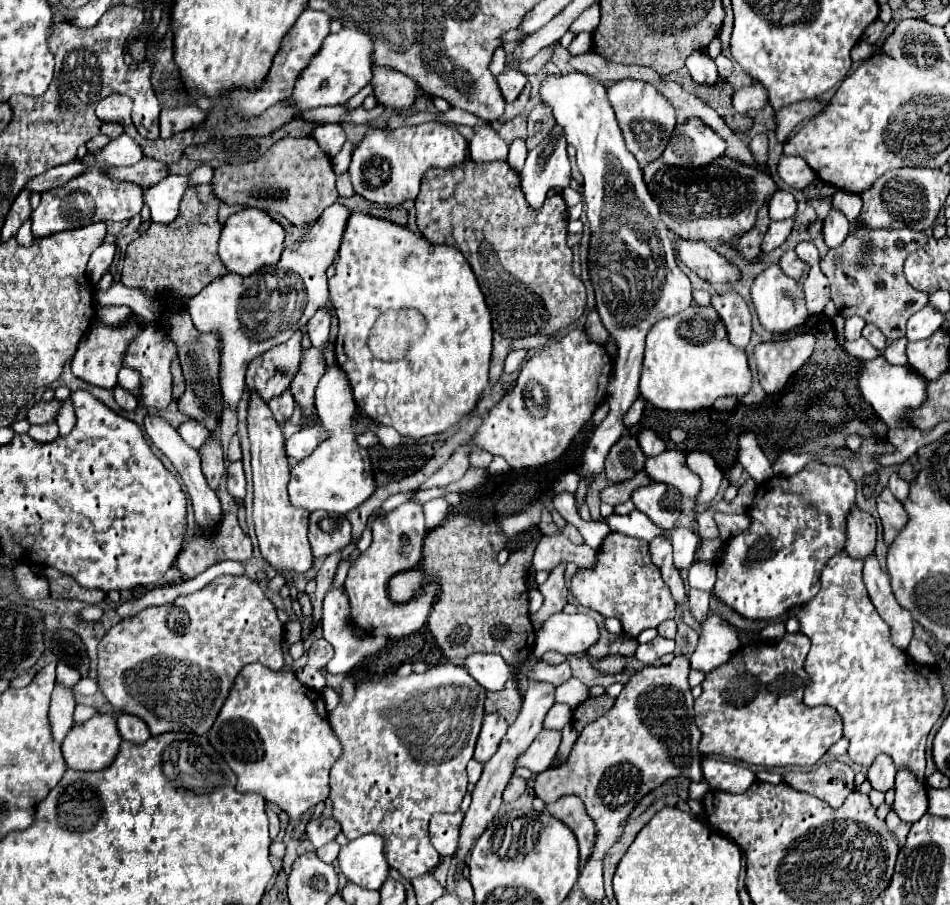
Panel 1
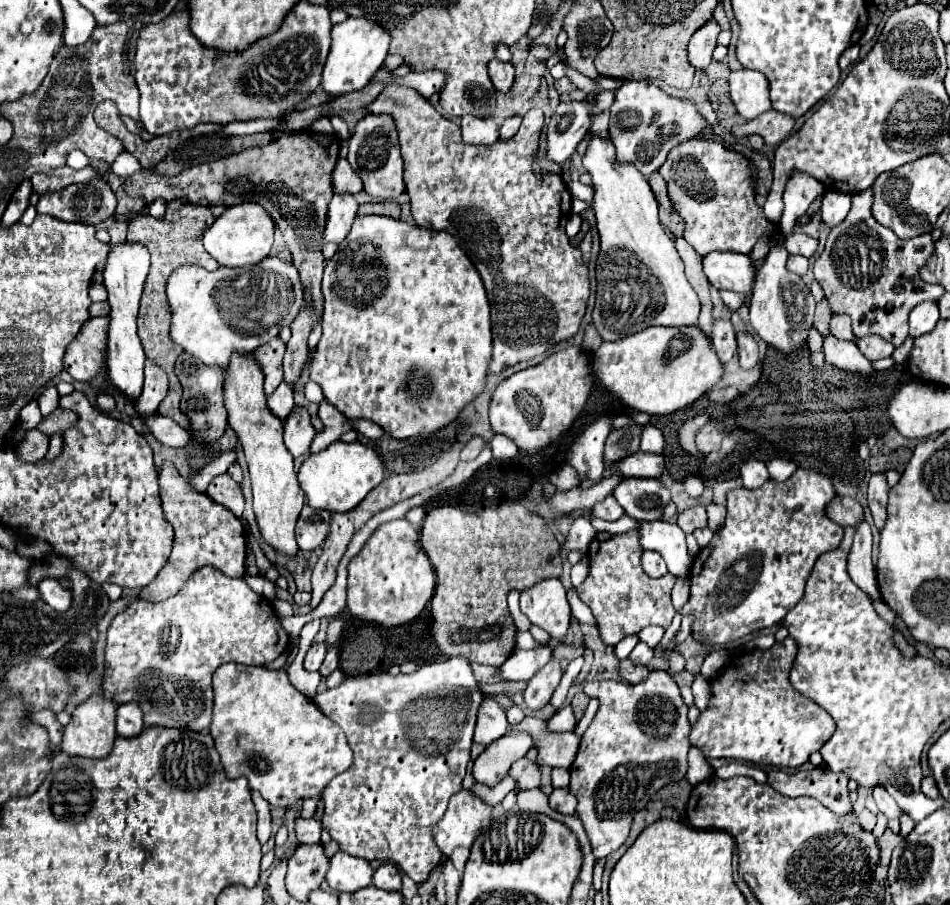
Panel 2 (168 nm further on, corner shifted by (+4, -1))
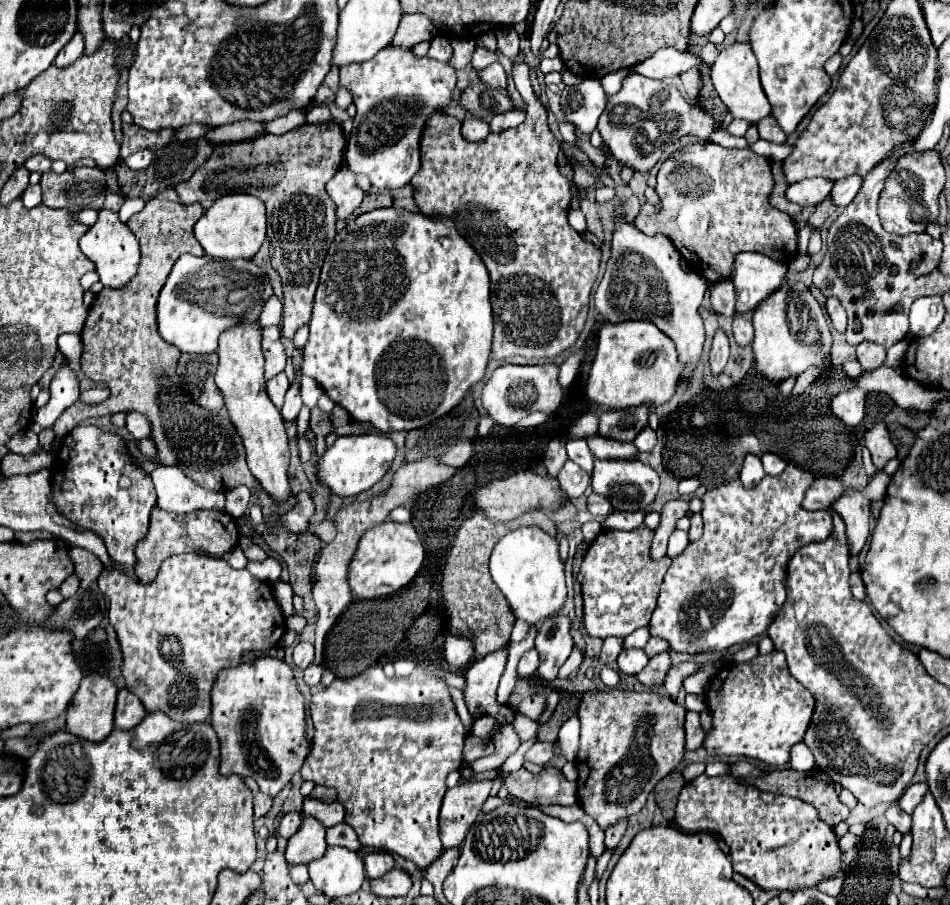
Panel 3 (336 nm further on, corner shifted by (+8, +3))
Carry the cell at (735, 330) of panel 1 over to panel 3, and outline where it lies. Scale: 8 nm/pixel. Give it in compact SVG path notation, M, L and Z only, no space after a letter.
M718 329L714 335L714 341L712 341L712 349L710 349L710 367L712 367L714 375L724 371L724 367L728 363L728 355L730 355L728 335L722 329Z

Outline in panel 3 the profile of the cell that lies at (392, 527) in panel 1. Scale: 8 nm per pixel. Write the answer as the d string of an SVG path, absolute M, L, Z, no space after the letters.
M386 521L372 527L358 541L358 549L348 565L348 585L358 599L382 599L408 587L424 565L424 545L410 523Z

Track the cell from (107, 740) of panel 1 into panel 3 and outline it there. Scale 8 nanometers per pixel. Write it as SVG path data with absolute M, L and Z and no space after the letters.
M96 673L86 675L80 683L80 689L72 697L72 703L70 703L68 711L66 711L66 729L68 729L68 733L72 733L80 739L92 741L92 743L104 741L114 729L116 695L118 695L118 687L106 675L96 675Z

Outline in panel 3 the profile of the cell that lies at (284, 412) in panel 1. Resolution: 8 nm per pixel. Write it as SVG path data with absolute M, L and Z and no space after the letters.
M280 373L280 375L276 375L276 379L270 379L270 381L266 383L268 397L272 399L272 403L274 403L278 409L284 405L284 395L286 395L288 387L290 387L290 381L288 381L286 373Z

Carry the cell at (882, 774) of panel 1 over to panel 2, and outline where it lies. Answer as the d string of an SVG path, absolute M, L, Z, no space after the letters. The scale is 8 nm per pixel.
M874 787L874 801L878 805L878 809L886 815L886 819L900 819L902 809L896 805L896 801L884 791L884 787Z

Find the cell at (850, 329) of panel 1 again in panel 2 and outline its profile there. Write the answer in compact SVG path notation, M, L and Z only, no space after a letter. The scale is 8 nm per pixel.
M832 315L830 321L830 333L838 339L846 339L846 341L854 341L854 333L852 333L852 323L848 319L848 315Z

